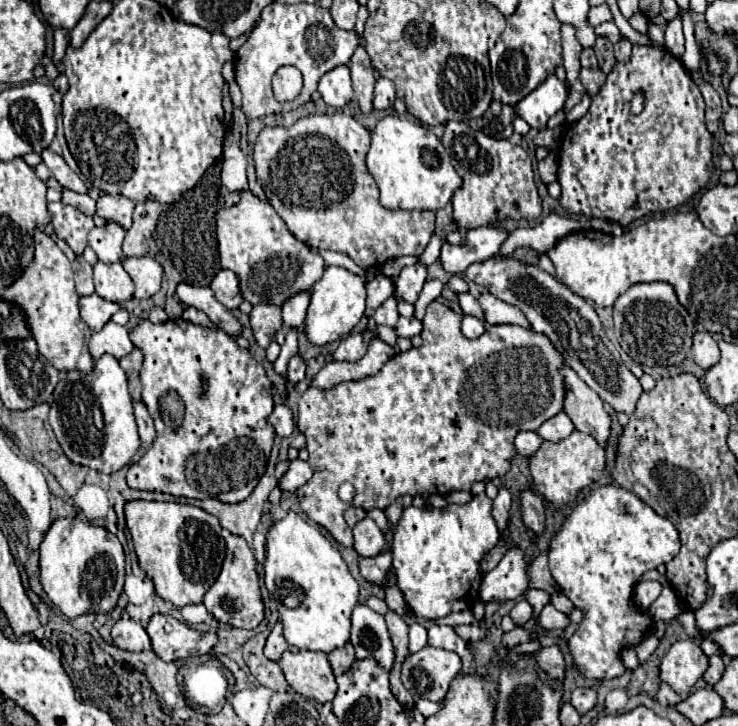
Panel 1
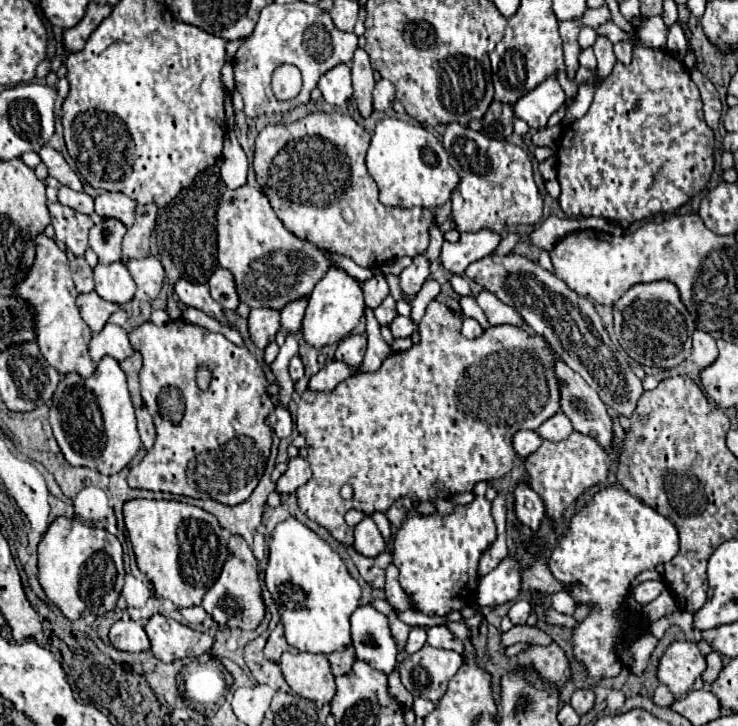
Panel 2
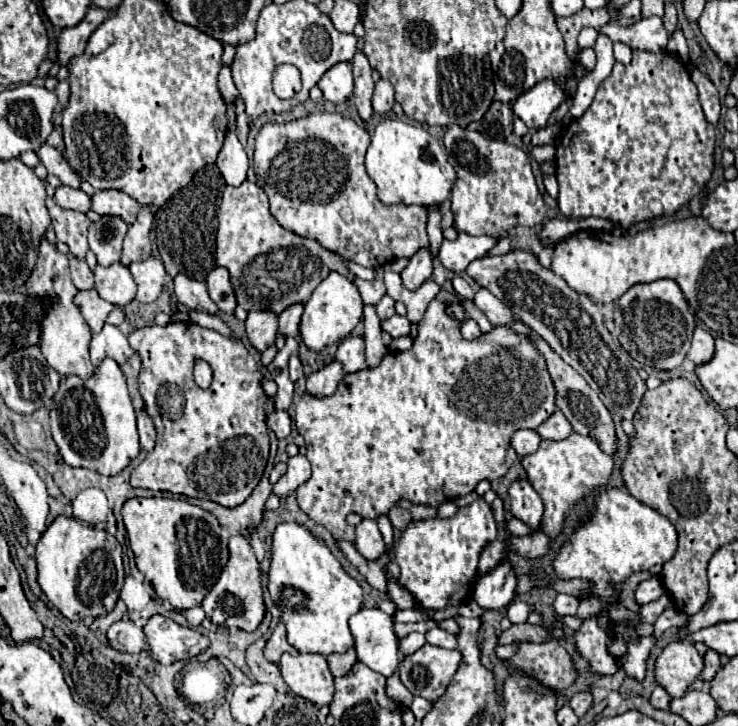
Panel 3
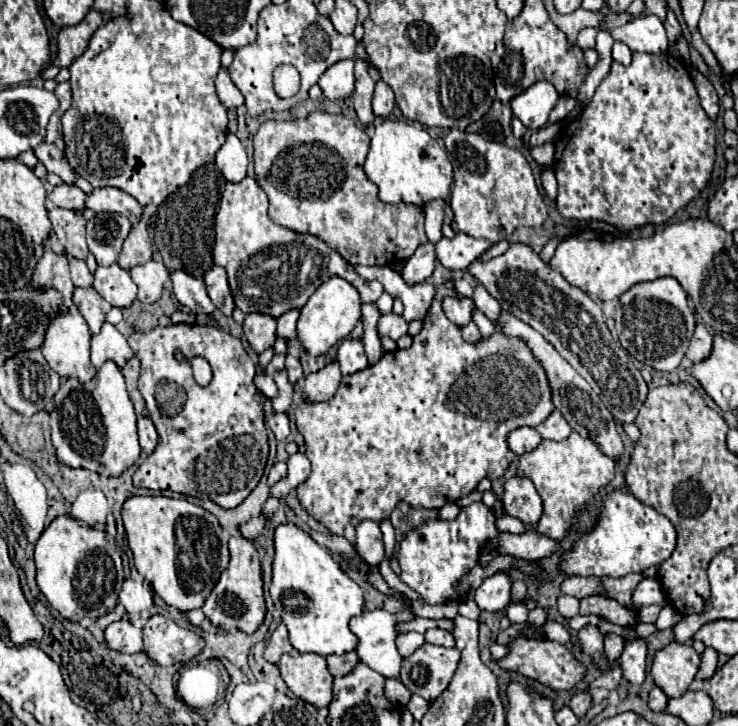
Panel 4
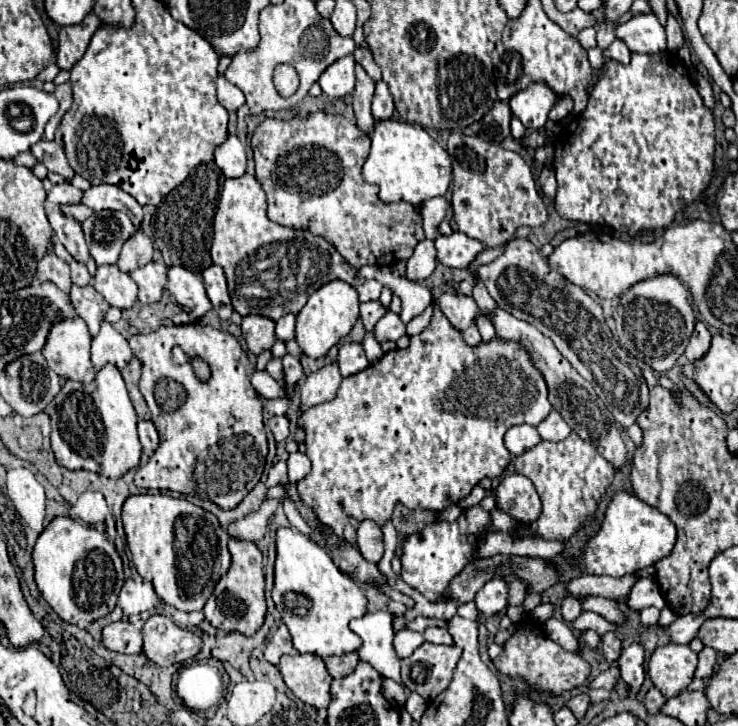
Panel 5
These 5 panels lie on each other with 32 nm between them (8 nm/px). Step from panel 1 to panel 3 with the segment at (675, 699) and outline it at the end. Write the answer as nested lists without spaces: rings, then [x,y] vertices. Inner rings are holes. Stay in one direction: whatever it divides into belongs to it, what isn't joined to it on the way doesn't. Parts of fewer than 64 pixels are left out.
[[[656,686],[654,692],[652,692],[652,696],[650,696],[650,704],[652,704],[654,708],[658,708],[658,710],[666,710],[668,704],[670,704],[670,696],[668,696],[668,692],[664,692],[664,688]]]

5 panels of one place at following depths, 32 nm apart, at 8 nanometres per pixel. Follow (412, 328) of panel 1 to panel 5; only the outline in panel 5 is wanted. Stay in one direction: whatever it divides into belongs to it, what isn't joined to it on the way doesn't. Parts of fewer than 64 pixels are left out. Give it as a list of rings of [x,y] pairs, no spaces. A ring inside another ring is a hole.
[[[388,312],[388,316],[384,316],[382,320],[378,320],[378,324],[372,330],[374,338],[382,344],[384,340],[392,340],[396,342],[402,334],[406,334],[406,324],[398,318],[398,314]]]

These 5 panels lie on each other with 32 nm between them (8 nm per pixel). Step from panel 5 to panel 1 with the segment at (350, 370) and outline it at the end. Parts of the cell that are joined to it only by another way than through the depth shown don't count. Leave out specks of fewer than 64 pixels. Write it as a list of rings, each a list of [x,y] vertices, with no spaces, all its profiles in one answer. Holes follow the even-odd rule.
[[[368,330],[362,332],[362,334],[350,334],[350,336],[346,336],[346,338],[338,344],[338,348],[336,348],[336,352],[334,352],[334,360],[358,362],[358,360],[366,354],[366,348],[368,348],[368,344],[370,344],[370,338],[372,338],[372,334],[370,334]]]

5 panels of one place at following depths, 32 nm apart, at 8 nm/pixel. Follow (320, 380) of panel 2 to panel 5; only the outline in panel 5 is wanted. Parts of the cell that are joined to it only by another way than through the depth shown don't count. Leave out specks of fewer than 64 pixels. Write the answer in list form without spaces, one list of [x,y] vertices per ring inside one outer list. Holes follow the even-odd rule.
[[[326,364],[318,372],[310,374],[306,378],[306,384],[302,388],[302,402],[300,402],[300,412],[306,412],[308,408],[334,400],[336,392],[340,388],[342,376],[338,364]]]

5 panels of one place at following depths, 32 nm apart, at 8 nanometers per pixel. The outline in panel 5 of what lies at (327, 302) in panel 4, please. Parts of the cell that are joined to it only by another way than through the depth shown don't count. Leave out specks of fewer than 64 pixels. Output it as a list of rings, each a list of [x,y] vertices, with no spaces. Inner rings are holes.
[[[342,280],[328,282],[324,288],[316,290],[308,298],[306,306],[296,314],[296,342],[302,354],[308,358],[324,358],[328,350],[352,330],[354,322],[358,320],[358,306],[360,302],[356,290]]]

